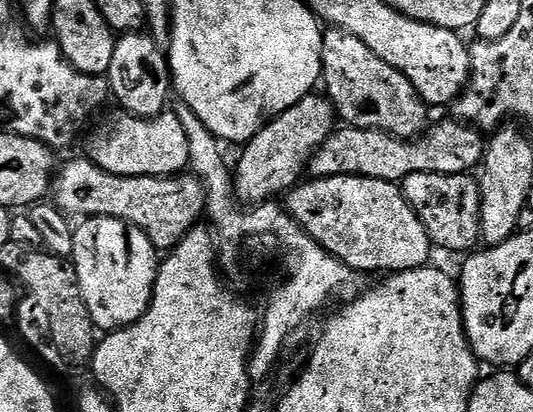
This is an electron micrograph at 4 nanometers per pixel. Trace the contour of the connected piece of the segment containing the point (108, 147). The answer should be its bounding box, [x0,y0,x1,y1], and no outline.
[86,112,190,178]

